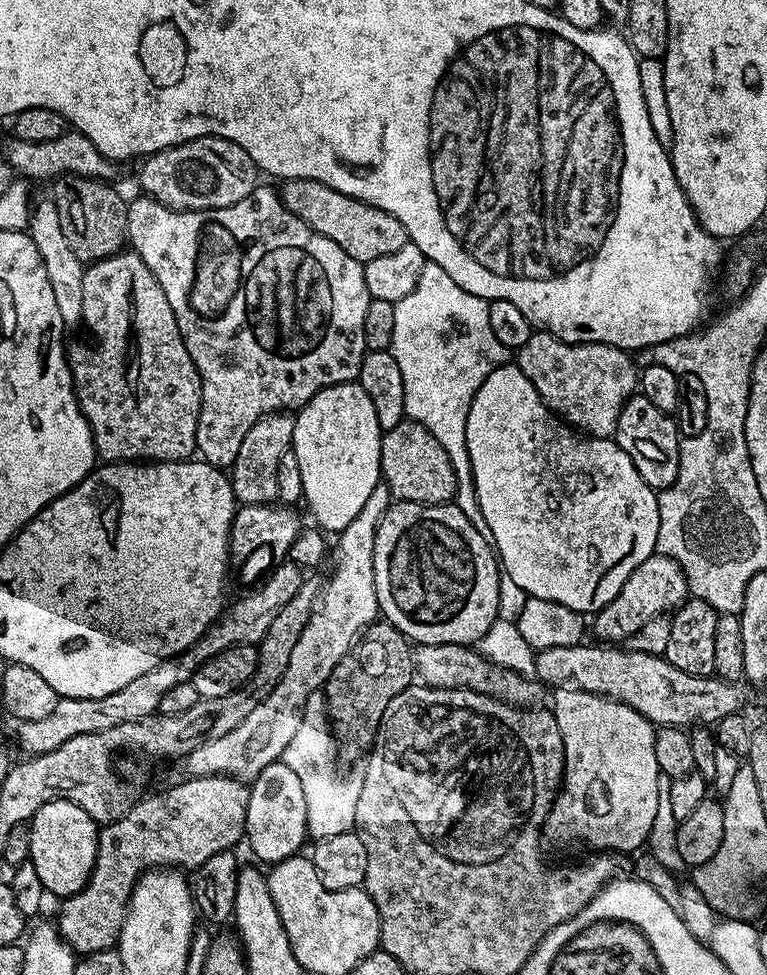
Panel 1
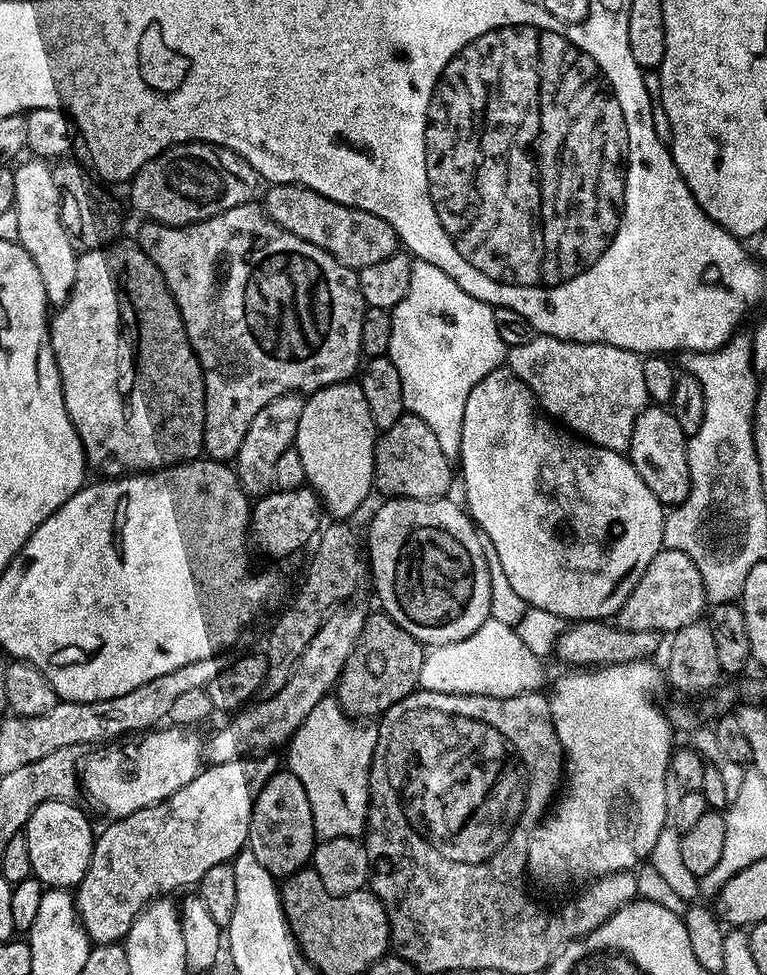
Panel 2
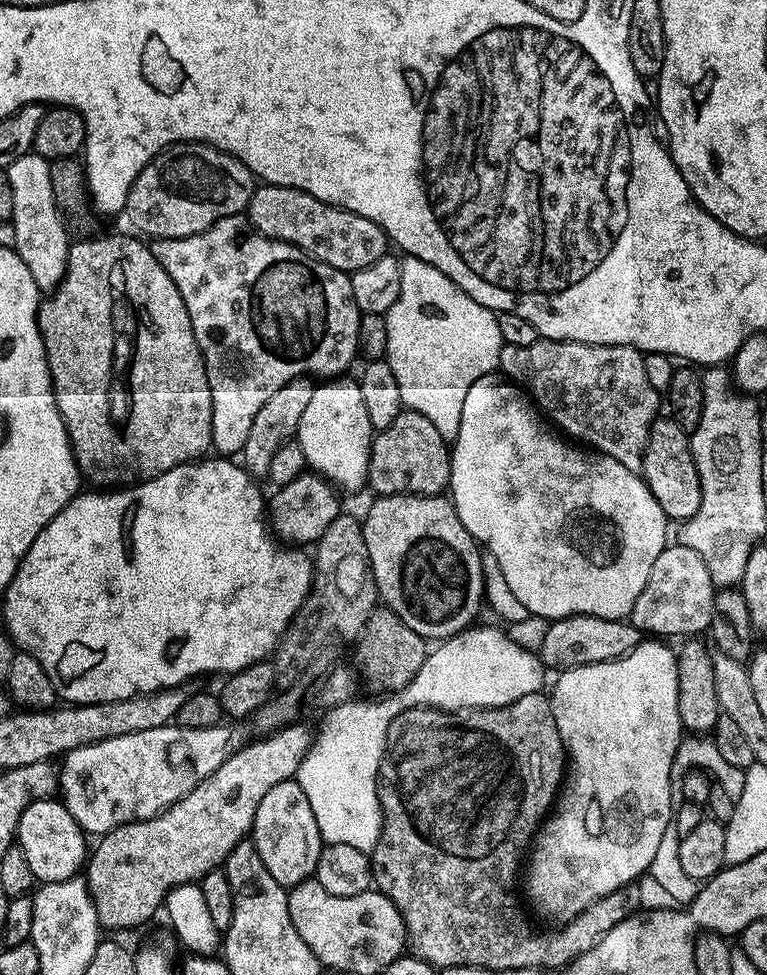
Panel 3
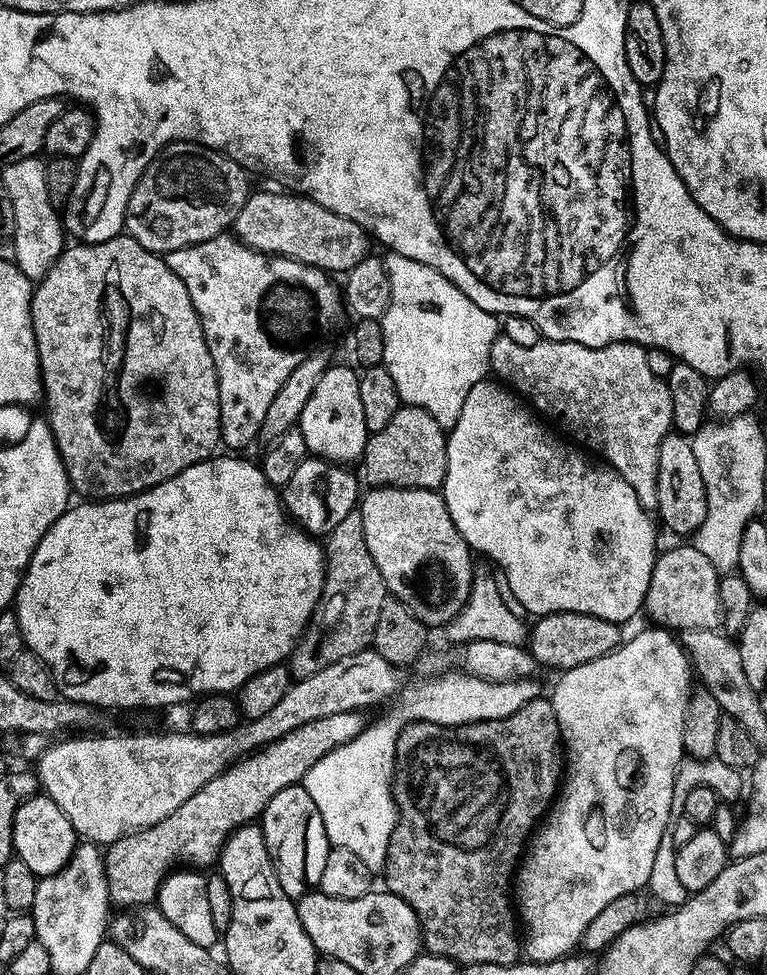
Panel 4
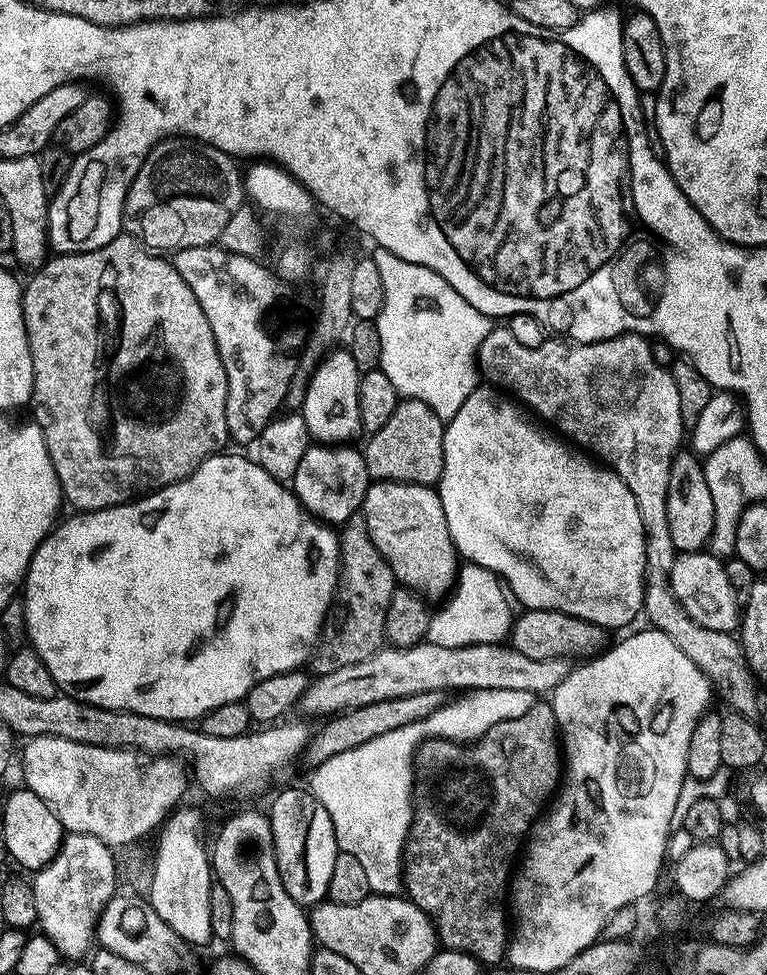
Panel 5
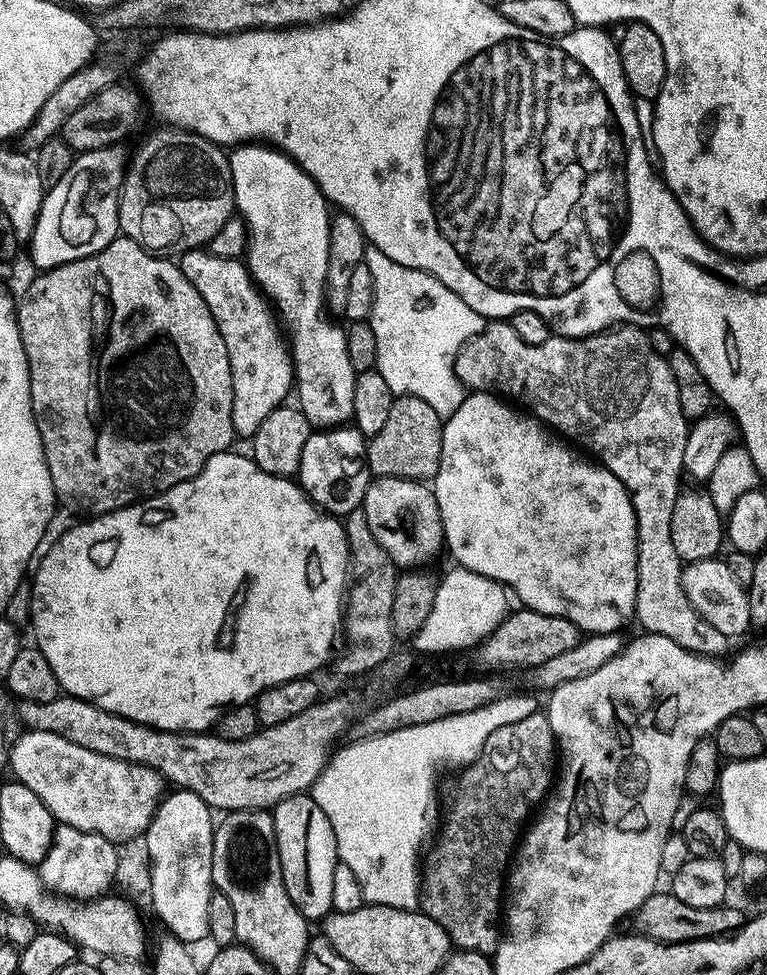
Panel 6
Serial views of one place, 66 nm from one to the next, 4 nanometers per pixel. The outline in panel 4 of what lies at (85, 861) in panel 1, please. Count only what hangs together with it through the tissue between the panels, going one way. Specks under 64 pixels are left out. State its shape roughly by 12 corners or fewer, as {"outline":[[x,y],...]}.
{"outline":[[49,796],[23,800],[10,847],[36,877],[65,868],[78,835]]}

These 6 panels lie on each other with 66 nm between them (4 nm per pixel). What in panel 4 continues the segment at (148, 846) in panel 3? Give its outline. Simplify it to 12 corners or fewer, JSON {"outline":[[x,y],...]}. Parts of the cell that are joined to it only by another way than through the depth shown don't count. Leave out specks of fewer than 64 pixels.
{"outline":[[363,711],[290,730],[152,828],[107,845],[109,901],[151,905],[215,865],[278,790],[358,736]]}

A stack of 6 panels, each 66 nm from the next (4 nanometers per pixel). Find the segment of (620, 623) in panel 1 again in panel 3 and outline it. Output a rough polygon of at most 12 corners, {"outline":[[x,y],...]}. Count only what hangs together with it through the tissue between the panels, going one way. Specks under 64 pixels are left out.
{"outline":[[679,542],[658,554],[630,623],[656,638],[707,633],[716,589]]}

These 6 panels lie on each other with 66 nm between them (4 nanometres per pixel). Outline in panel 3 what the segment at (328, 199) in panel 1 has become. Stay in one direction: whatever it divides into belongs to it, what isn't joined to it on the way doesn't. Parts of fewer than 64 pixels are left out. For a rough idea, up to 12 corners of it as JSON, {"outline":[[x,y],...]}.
{"outline":[[261,183],[246,219],[349,274],[389,255],[372,218]]}

